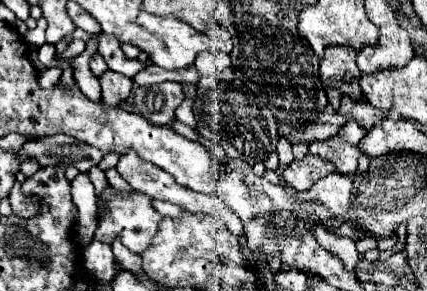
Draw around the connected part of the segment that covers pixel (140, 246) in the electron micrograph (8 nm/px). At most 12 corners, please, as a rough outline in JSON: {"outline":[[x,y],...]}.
{"outline":[[103,192],[97,240],[149,248],[161,214],[139,192]]}

